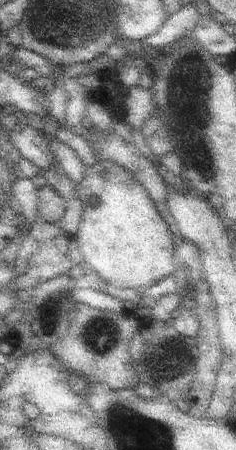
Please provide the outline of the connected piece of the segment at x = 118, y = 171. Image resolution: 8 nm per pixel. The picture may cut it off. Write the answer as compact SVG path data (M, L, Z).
M98 158L98 162L92 166L84 166L84 170L86 172L84 172L82 184L74 184L76 198L82 204L82 216L76 230L76 240L84 260L90 264L90 268L94 268L94 280L104 282L118 290L138 292L138 290L146 290L154 286L166 276L180 274L178 272L180 266L176 266L176 260L174 260L176 246L174 246L172 234L168 226L164 224L162 216L158 214L158 210L154 208L152 200L148 198L146 190L122 166L104 158Z

